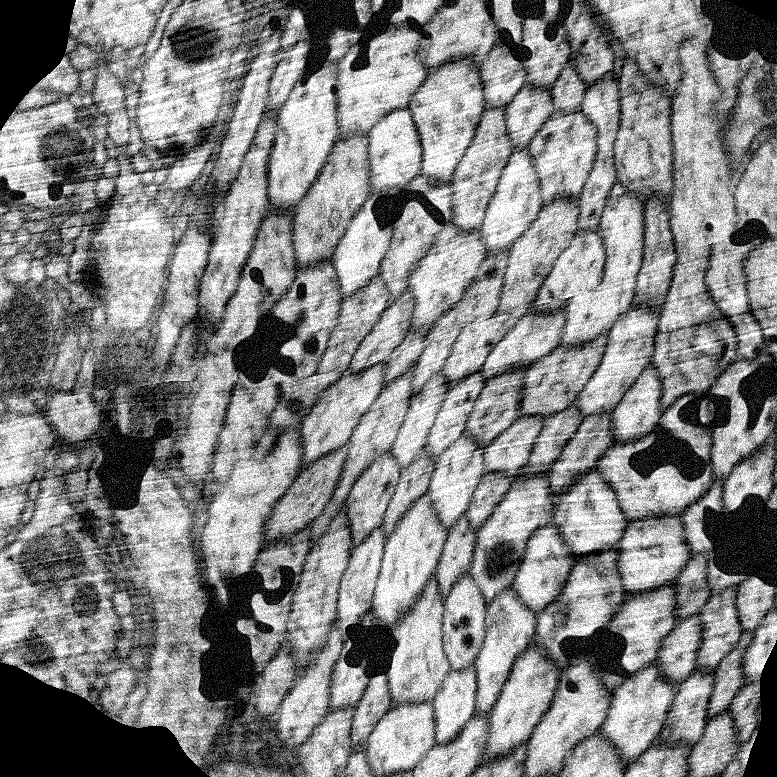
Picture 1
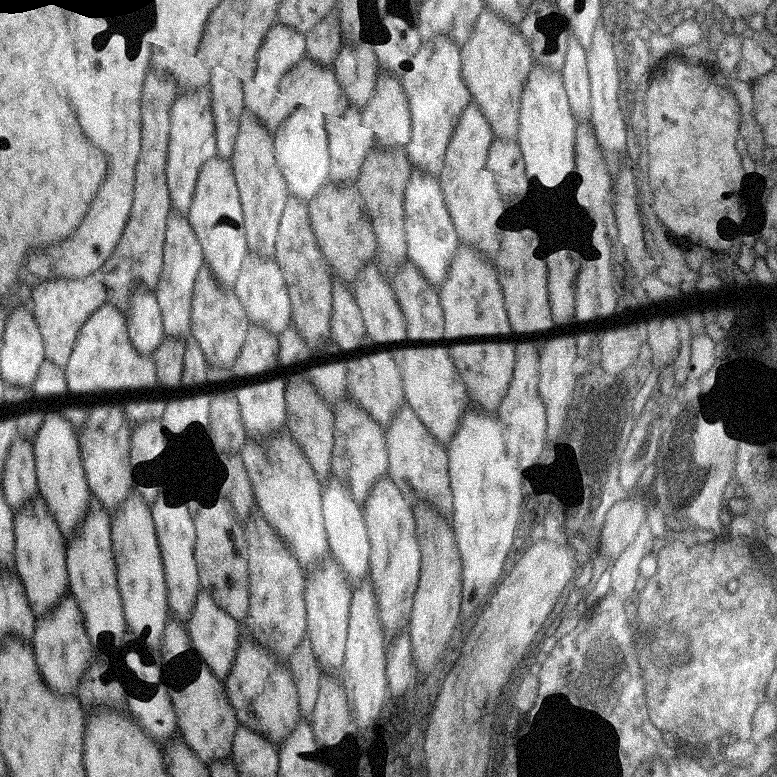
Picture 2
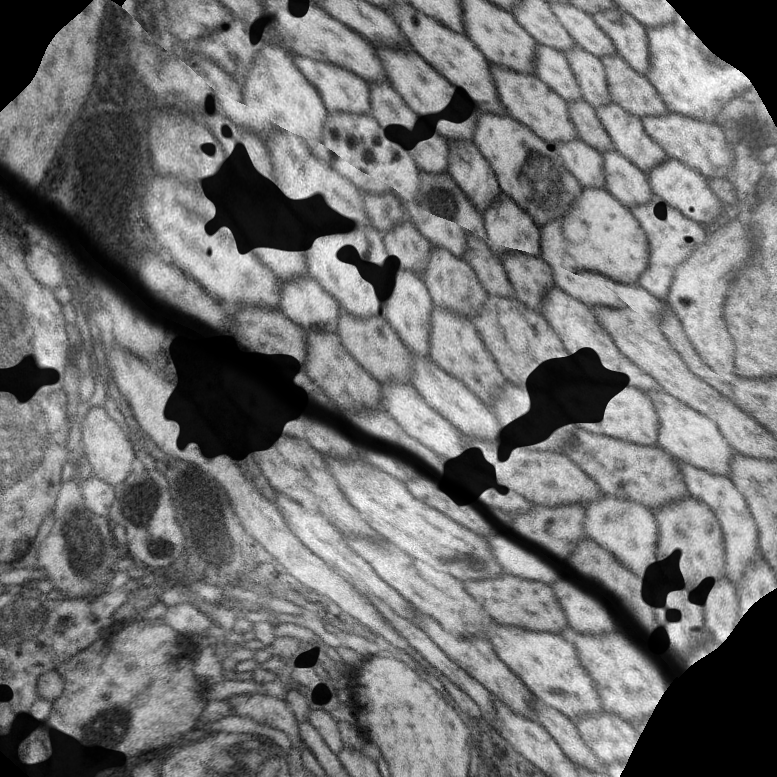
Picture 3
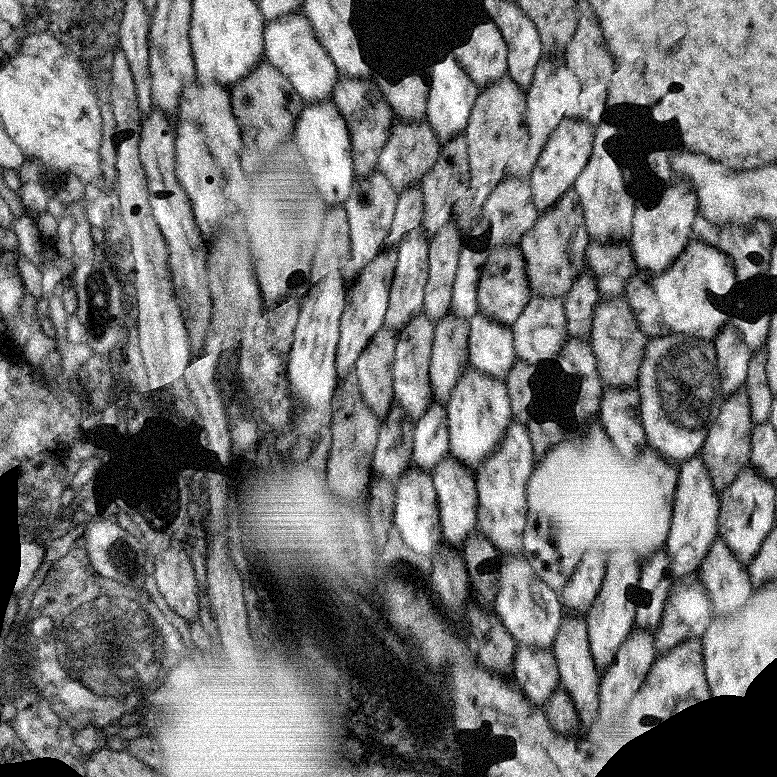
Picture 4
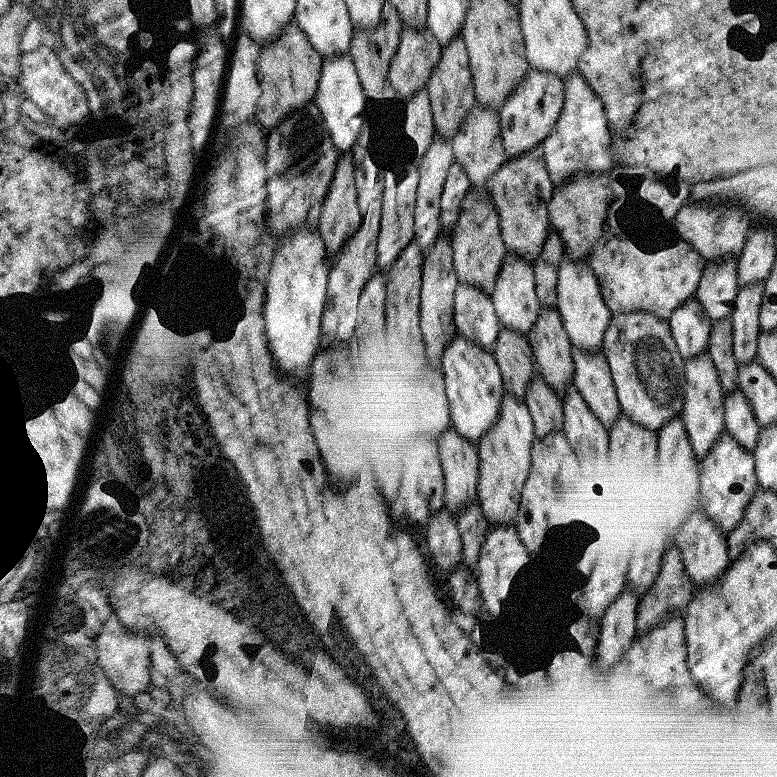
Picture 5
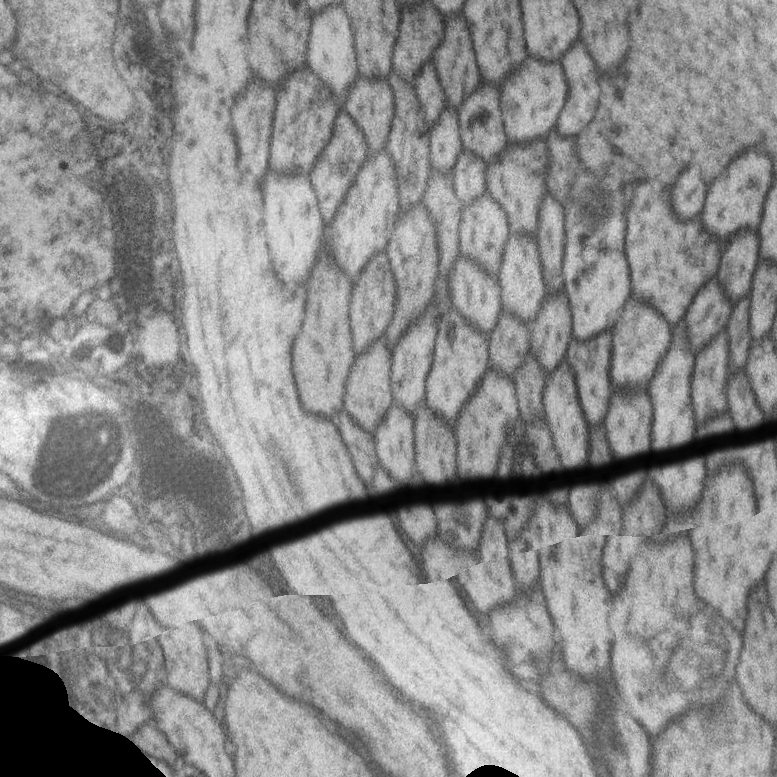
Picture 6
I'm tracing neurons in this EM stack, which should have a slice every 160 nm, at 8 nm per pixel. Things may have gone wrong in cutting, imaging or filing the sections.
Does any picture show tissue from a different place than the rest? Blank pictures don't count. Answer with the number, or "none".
none

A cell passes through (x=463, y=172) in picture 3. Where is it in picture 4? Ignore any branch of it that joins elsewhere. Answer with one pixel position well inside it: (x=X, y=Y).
(x=621, y=418)

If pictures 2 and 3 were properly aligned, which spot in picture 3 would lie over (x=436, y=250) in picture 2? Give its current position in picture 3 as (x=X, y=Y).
(x=473, y=539)

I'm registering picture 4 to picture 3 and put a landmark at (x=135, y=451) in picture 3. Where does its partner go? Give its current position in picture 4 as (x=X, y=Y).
(x=183, y=537)

